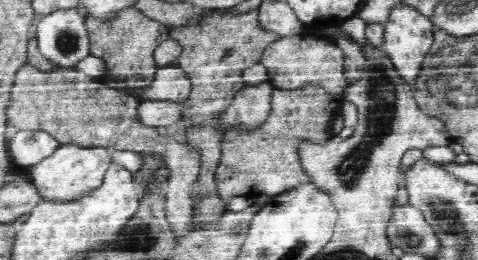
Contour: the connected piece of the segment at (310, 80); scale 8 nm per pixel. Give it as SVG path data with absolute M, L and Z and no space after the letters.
M300 34L279 38L262 53L259 63L268 69L268 81L276 89L321 87L330 96L342 99L343 91L348 85L344 77L344 51L327 36Z

